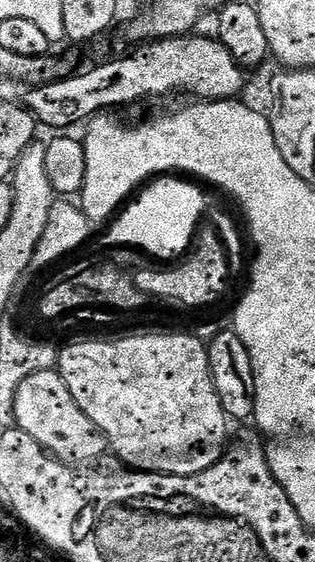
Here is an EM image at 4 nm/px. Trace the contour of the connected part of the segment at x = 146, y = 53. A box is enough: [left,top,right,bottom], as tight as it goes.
[23,35,246,131]

